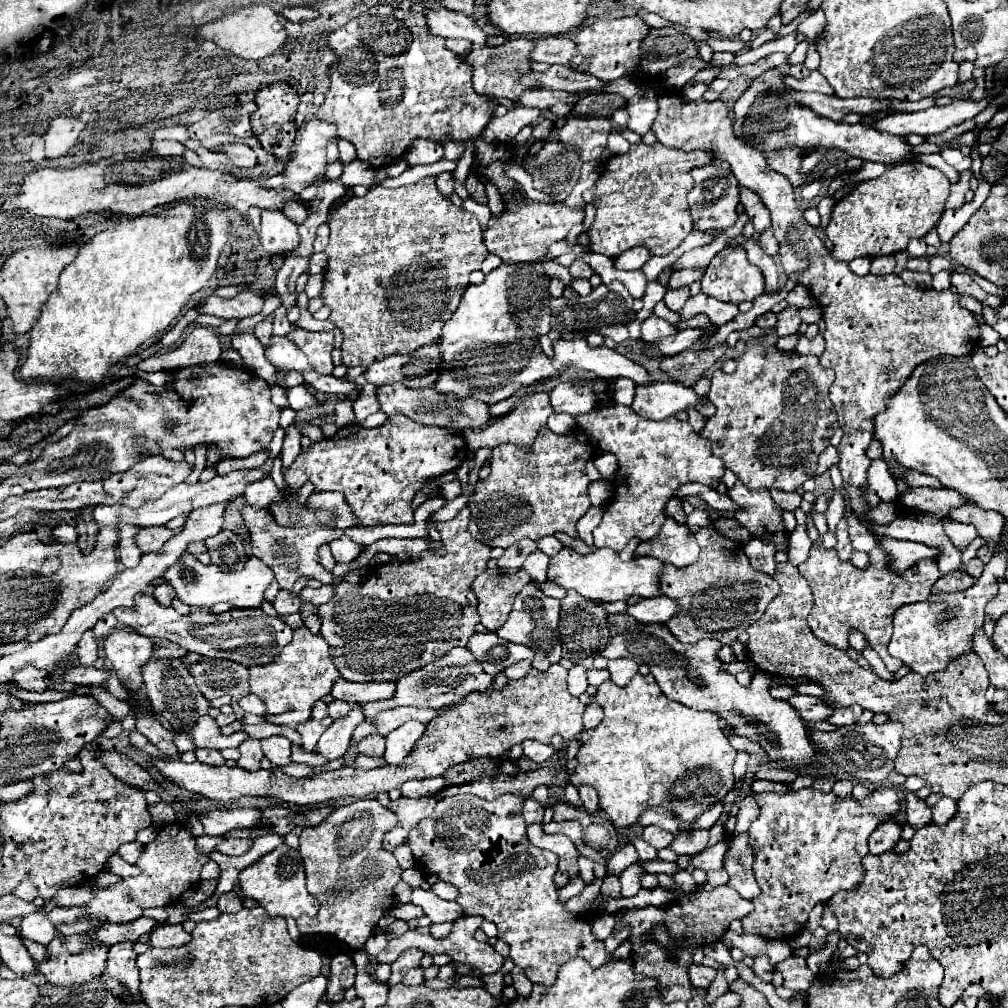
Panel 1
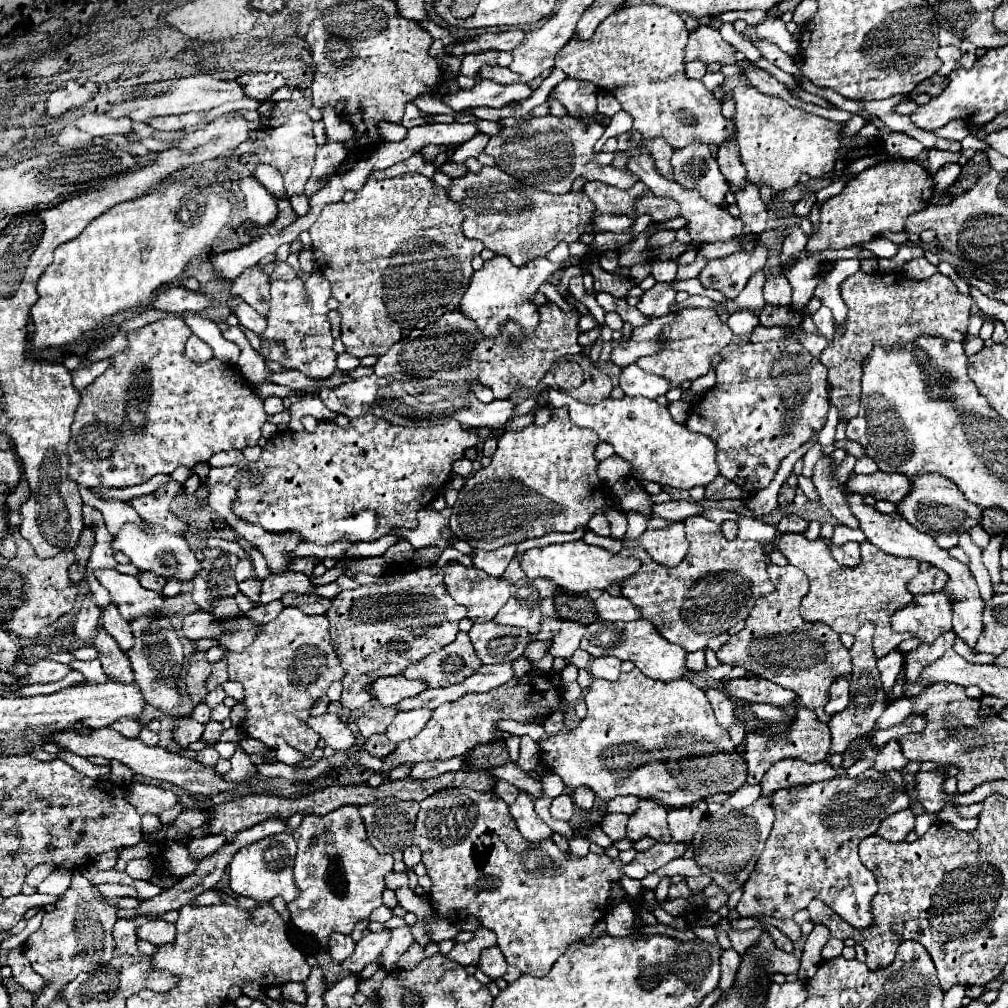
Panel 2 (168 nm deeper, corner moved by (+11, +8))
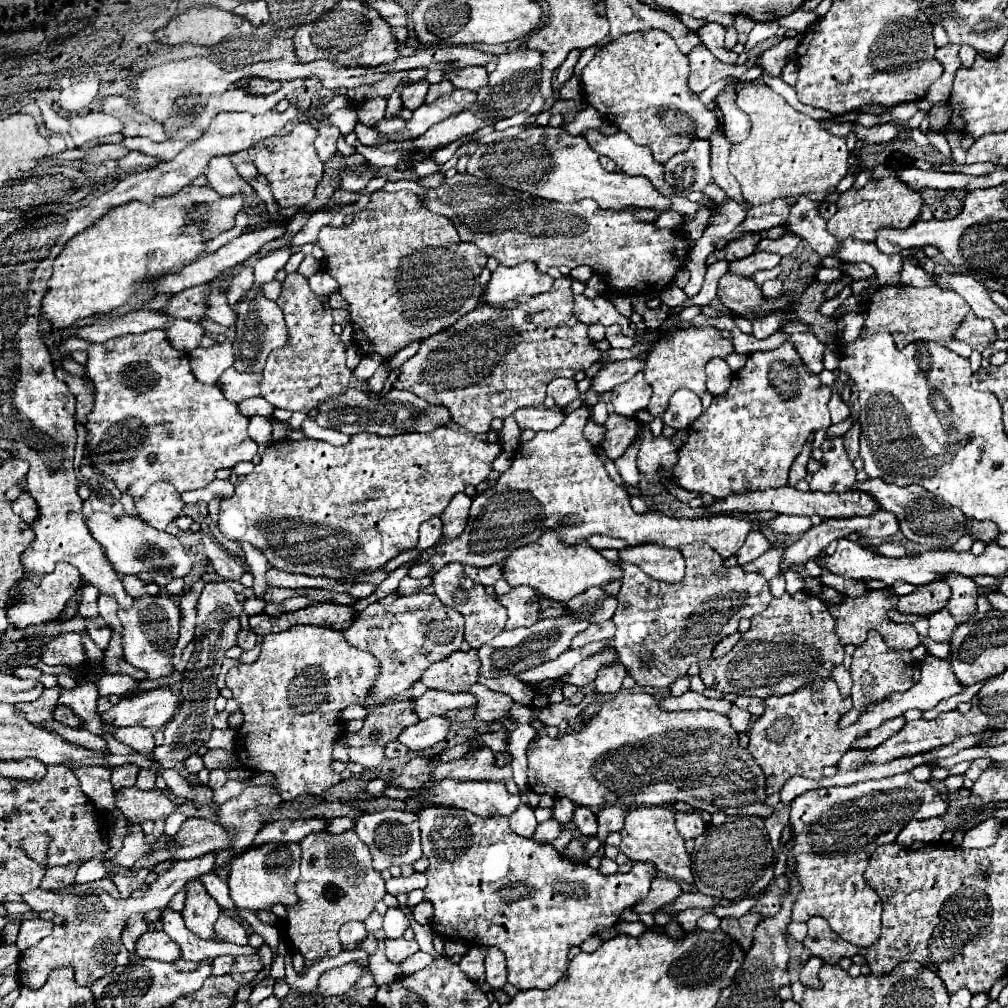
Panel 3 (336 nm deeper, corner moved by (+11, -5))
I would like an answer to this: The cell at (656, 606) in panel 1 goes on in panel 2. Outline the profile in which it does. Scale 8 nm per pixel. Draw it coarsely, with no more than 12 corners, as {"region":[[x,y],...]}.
{"region":[[596,595],[596,613],[604,621],[636,621],[638,607],[622,595]]}

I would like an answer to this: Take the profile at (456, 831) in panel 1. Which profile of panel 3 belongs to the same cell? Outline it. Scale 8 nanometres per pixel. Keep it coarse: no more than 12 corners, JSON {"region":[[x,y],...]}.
{"region":[[422,808],[432,928],[518,990],[646,898],[506,816]]}

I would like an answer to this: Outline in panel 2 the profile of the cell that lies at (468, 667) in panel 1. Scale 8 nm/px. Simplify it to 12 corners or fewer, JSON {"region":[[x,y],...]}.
{"region":[[468,633],[408,667],[428,689],[460,683],[482,661]]}

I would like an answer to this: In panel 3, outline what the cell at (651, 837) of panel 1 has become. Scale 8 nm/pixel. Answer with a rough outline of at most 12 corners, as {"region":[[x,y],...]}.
{"region":[[628,808],[620,830],[632,862],[692,884],[672,808]]}

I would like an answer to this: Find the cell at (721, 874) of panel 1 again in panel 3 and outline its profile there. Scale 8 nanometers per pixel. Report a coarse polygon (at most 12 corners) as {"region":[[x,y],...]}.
{"region":[[654,878],[634,912],[656,912],[674,902],[682,888],[664,878]]}

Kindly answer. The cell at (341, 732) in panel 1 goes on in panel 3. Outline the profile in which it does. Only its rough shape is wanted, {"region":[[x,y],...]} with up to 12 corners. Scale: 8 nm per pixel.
{"region":[[434,594],[374,604],[344,630],[374,652],[380,704],[460,650],[464,618]]}

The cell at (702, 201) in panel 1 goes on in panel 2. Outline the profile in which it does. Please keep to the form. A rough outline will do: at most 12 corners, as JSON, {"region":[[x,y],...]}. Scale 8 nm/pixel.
{"region":[[706,143],[672,155],[674,181],[722,205],[728,183]]}

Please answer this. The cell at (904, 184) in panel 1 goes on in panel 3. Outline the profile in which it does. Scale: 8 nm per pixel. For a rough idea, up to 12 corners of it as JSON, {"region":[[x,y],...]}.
{"region":[[894,176],[850,188],[828,220],[836,238],[908,228],[922,196]]}

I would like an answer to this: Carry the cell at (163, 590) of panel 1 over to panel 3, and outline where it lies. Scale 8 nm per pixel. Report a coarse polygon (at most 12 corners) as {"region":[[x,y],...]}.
{"region":[[124,576],[126,594],[140,598],[158,594],[156,584],[146,584],[138,576]]}

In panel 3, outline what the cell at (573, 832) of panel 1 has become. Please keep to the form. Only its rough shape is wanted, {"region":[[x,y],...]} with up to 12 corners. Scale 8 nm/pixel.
{"region":[[558,798],[554,820],[568,824],[572,820],[574,802]]}

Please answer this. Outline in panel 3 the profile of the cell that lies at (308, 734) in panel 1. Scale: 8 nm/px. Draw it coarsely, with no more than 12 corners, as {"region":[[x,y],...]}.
{"region":[[380,746],[348,748],[350,762],[374,768],[386,762]]}

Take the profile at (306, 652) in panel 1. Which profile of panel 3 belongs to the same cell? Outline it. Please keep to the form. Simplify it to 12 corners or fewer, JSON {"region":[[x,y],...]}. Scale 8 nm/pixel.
{"region":[[338,630],[268,634],[226,686],[236,754],[284,802],[342,776],[340,712],[378,660]]}

